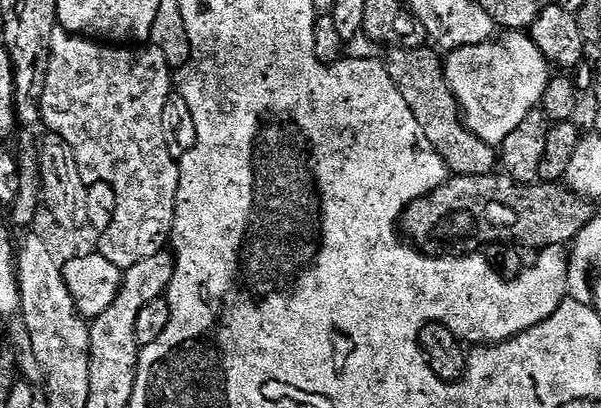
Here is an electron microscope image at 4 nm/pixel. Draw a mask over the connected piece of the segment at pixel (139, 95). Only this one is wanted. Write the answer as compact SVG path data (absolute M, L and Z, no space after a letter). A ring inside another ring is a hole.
M60 28L51 36L41 118L46 127L58 134L71 148L85 183L106 182L113 186L117 194L115 220L100 235L99 252L122 271L164 251L167 246L165 241L170 241L173 233L173 221L177 219L175 208L181 168L163 132L163 108L167 108L167 100L175 90L175 78L171 75L167 57L154 44L122 48L117 44L102 44Z

